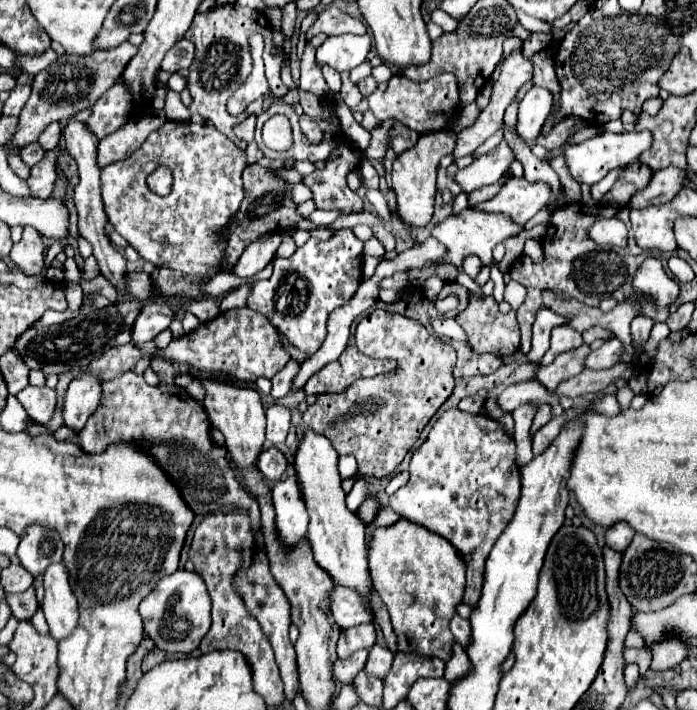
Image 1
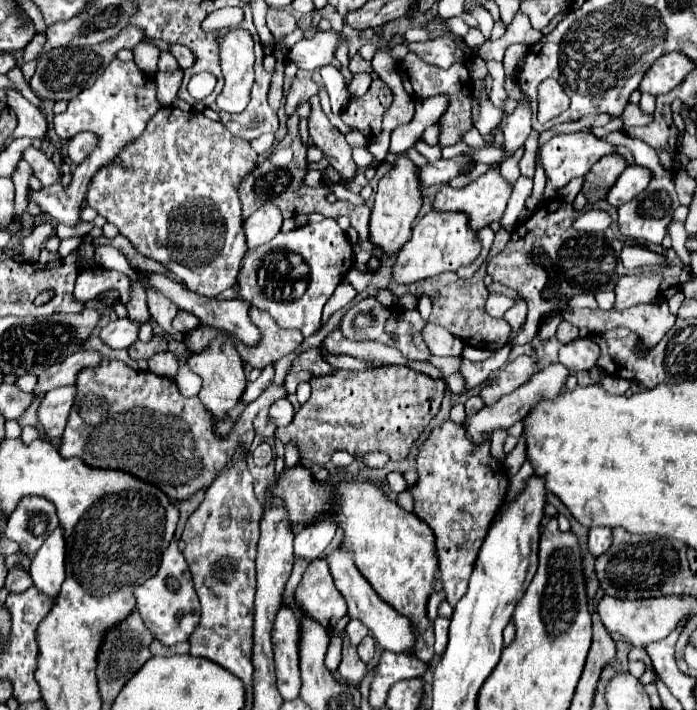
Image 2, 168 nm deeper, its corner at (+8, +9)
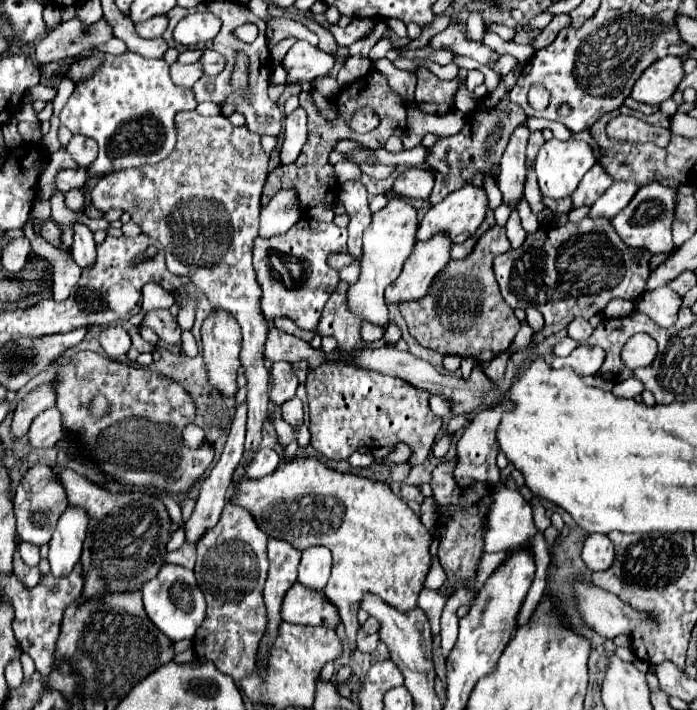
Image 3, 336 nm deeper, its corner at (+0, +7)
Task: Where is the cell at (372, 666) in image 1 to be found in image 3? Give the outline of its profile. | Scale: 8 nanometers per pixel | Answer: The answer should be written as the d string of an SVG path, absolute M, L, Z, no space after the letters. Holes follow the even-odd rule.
M358 633L358 639L356 639L356 645L358 645L358 649L362 651L362 653L372 653L374 649L376 649L376 645L378 645L378 633L374 633L374 635L366 635L366 633Z

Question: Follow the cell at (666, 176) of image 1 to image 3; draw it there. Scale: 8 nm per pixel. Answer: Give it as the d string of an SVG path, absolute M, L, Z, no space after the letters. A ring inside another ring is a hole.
M612 183L594 205L590 205L588 217L596 219L596 217L606 217L612 219L614 215L618 215L632 199L632 195L638 189L632 187L632 183Z

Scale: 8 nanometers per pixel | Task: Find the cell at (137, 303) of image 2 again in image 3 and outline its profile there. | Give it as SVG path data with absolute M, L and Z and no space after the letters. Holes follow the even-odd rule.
M158 309L158 311L148 311L144 317L144 327L150 327L152 331L156 331L156 335L166 343L166 345L180 345L180 335L182 329L176 323L176 317L170 315L170 311L166 309Z

